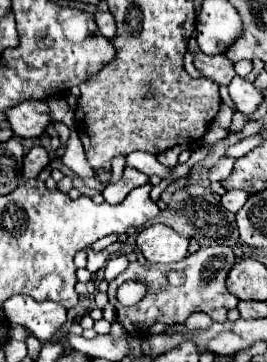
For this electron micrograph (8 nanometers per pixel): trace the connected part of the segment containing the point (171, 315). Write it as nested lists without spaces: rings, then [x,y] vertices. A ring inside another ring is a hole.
[[[217,244],[217,246],[199,248],[195,254],[189,254],[183,260],[171,262],[171,264],[151,264],[151,262],[129,264],[129,268],[121,276],[109,282],[107,294],[109,294],[109,302],[117,310],[117,322],[125,328],[127,334],[143,340],[153,334],[165,332],[169,326],[183,324],[193,312],[205,312],[217,322],[227,320],[227,310],[237,308],[237,302],[239,302],[235,296],[227,292],[227,286],[225,286],[225,280],[235,262],[237,262],[235,252],[229,246]],[[129,280],[141,282],[147,286],[145,298],[139,300],[135,306],[123,306],[117,300],[117,288]]]

